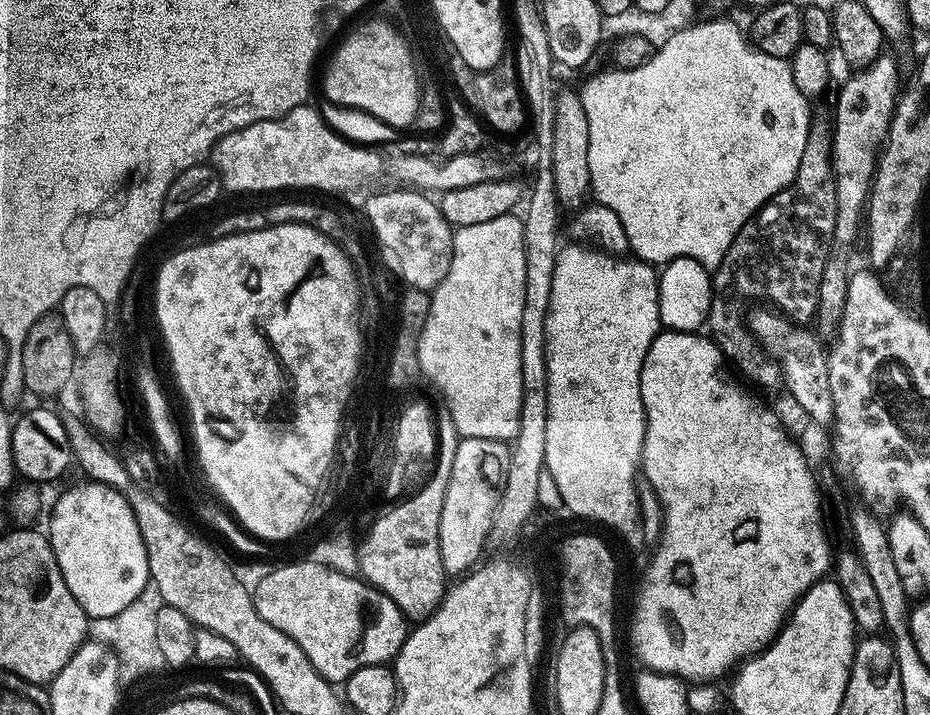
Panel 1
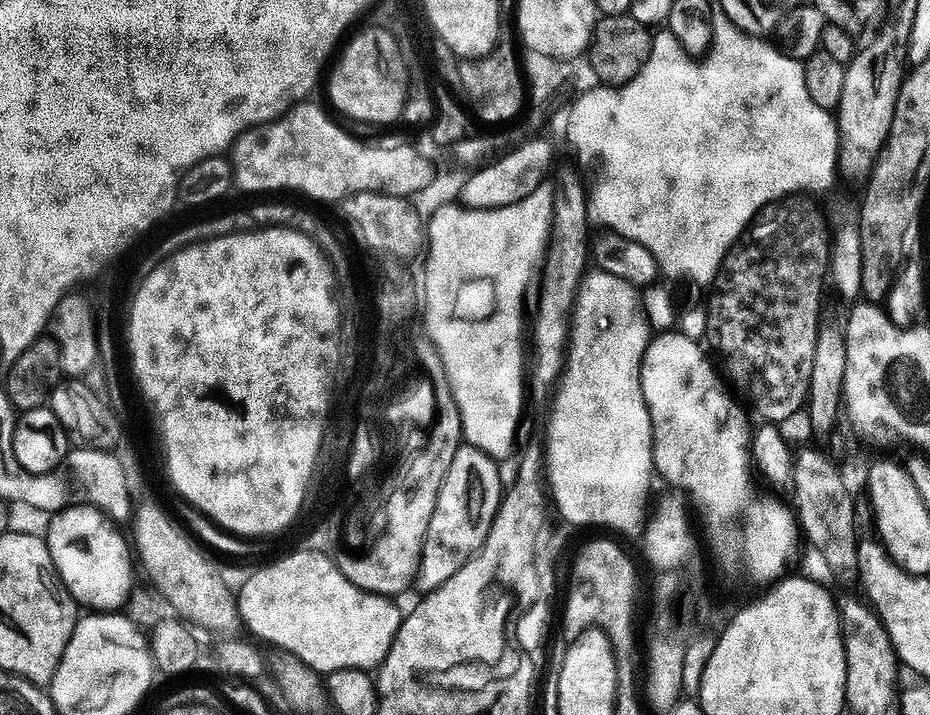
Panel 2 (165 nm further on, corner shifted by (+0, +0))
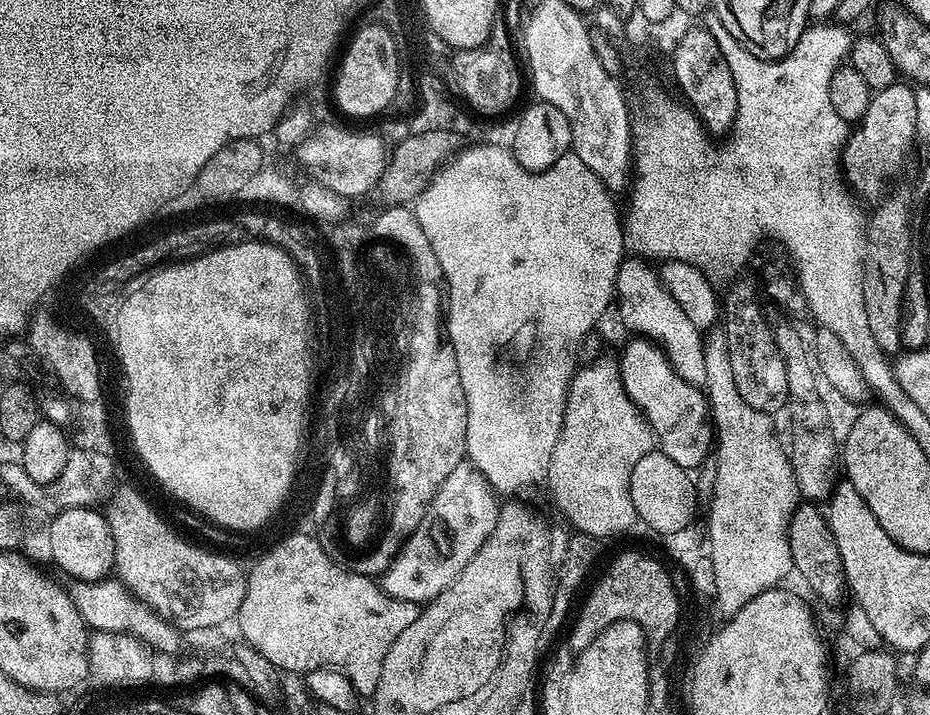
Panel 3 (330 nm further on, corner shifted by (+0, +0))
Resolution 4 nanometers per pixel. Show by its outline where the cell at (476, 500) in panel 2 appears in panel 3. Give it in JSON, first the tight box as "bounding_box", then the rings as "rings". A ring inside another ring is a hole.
{"bounding_box":[384,462,499,605],"rings":[[[470,462],[454,466],[450,478],[446,478],[438,494],[434,494],[418,530],[410,534],[392,565],[385,570],[384,592],[418,605],[442,594],[442,590],[458,578],[462,566],[478,554],[478,546],[490,538],[490,530],[494,530],[499,513],[497,493],[488,485],[487,478]]]}

